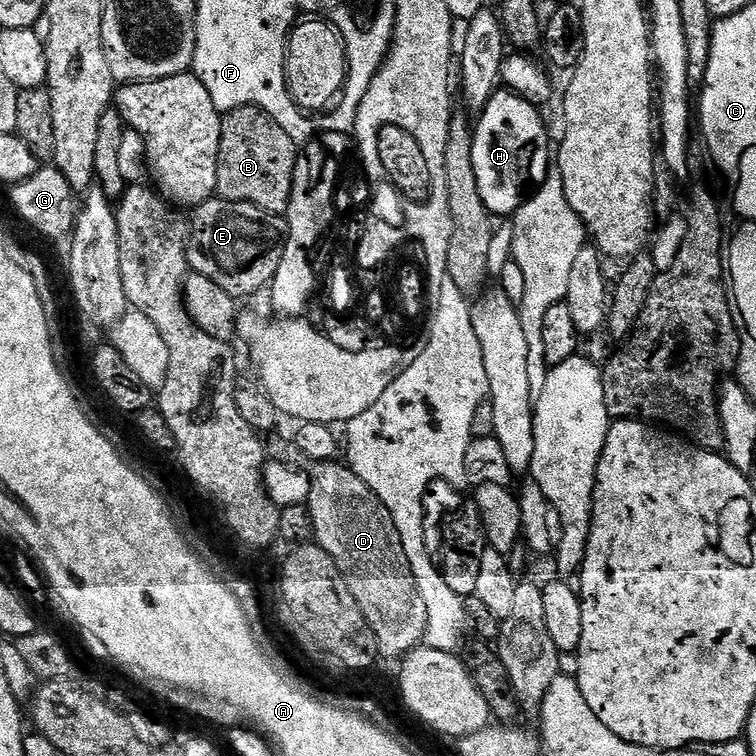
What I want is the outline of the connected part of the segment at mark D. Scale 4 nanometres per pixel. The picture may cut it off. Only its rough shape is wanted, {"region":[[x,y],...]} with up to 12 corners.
{"region":[[340,462],[306,501],[380,656],[423,641],[394,518]]}

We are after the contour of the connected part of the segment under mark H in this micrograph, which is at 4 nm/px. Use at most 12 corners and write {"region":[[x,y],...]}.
{"region":[[498,90],[472,137],[478,194],[511,217],[550,174],[541,109]]}

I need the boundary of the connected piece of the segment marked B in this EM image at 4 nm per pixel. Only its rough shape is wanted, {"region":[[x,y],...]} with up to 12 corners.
{"region":[[261,108],[222,116],[216,196],[287,213],[297,141]]}

